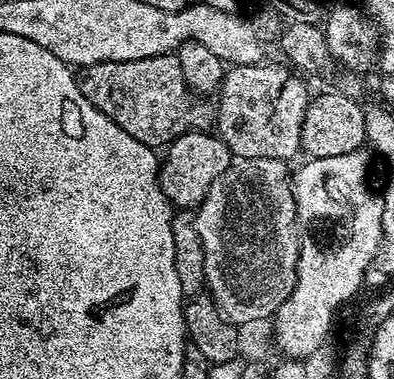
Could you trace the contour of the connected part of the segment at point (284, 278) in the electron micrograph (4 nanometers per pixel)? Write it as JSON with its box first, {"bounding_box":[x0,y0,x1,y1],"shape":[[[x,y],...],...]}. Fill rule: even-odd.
{"bounding_box":[196,159,299,327],"shape":[[[277,159],[232,160],[231,166],[209,187],[209,195],[196,212],[197,229],[204,247],[204,279],[209,296],[230,325],[242,327],[254,321],[274,318],[275,312],[289,299],[297,283],[299,258],[299,220],[291,186],[288,162]]]}

